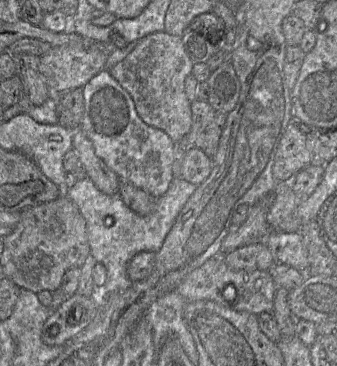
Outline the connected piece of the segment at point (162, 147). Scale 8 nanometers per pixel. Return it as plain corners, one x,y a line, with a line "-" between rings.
103,69
100,71
82,89
85,109
81,128
93,142
97,156
119,176
122,182
131,183
156,198
165,194
174,180
172,166
177,144
164,130
149,125
142,120
131,95
111,75
109,70

